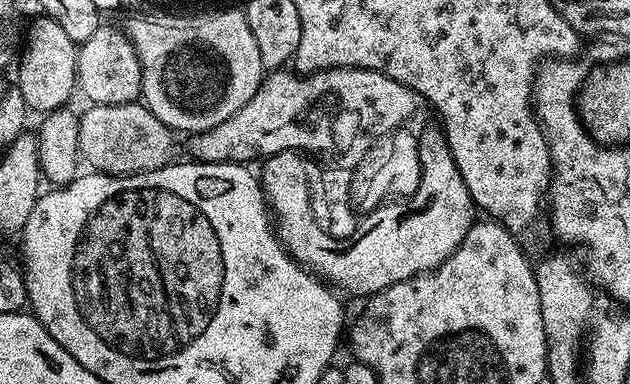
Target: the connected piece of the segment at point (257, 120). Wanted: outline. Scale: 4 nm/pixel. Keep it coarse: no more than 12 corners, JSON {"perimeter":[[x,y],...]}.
{"perimeter":[[359,67],[274,69],[228,121],[189,136],[191,160],[300,153],[322,93],[405,124],[419,96]]}

